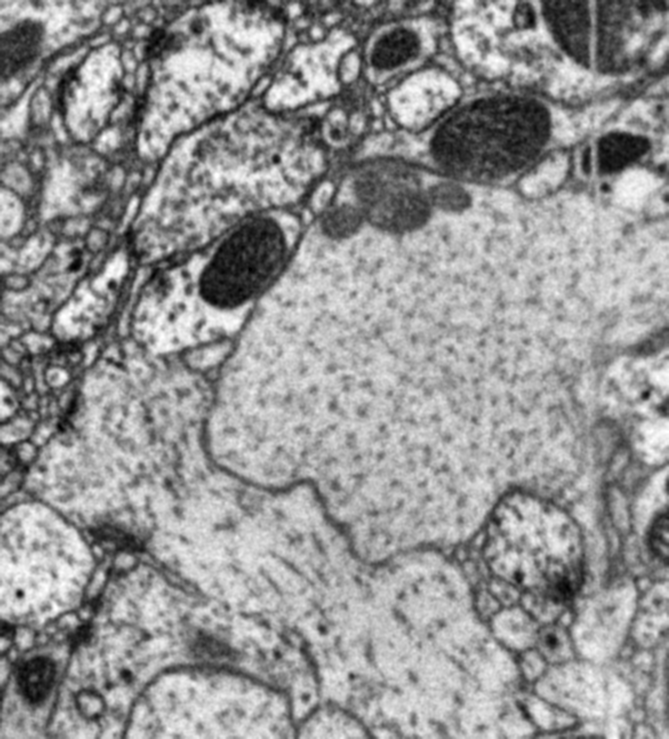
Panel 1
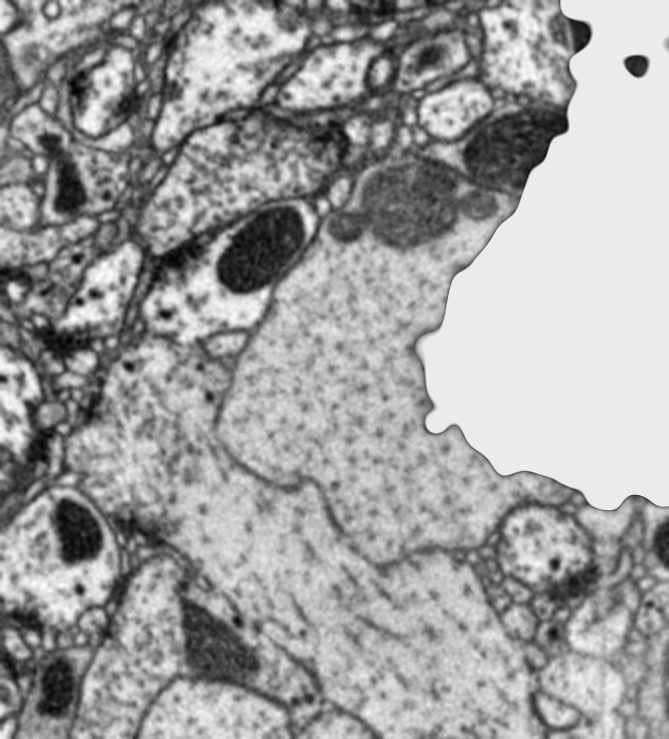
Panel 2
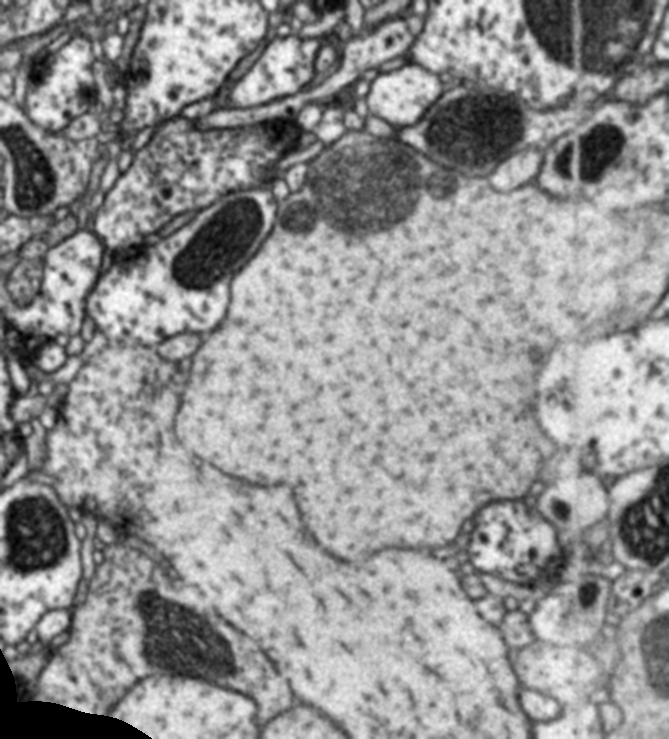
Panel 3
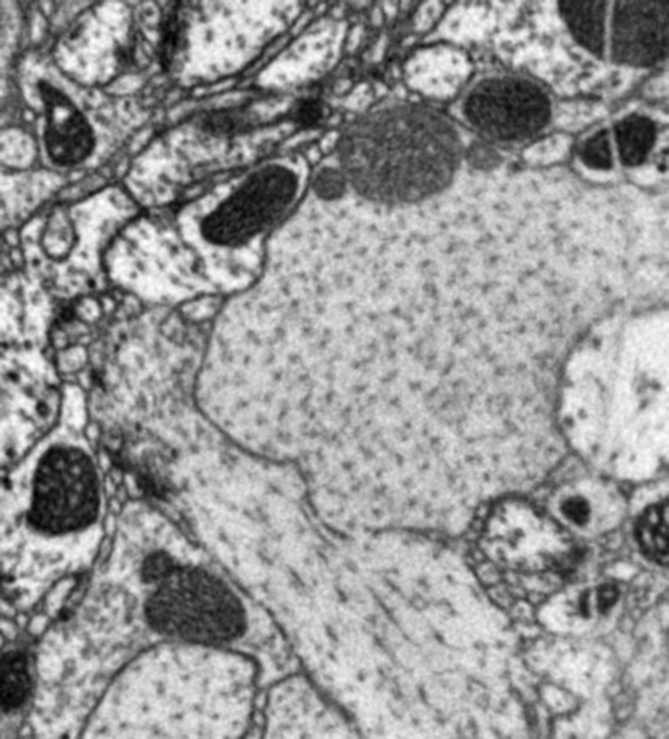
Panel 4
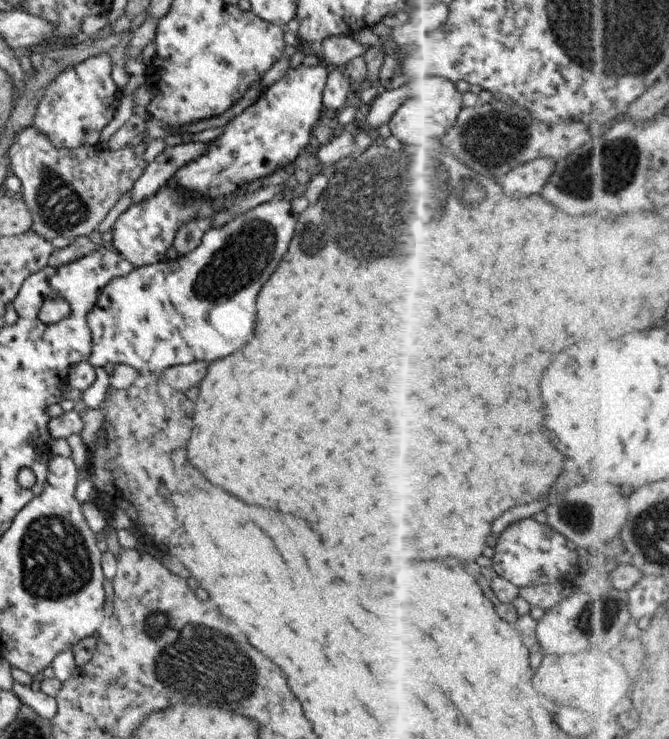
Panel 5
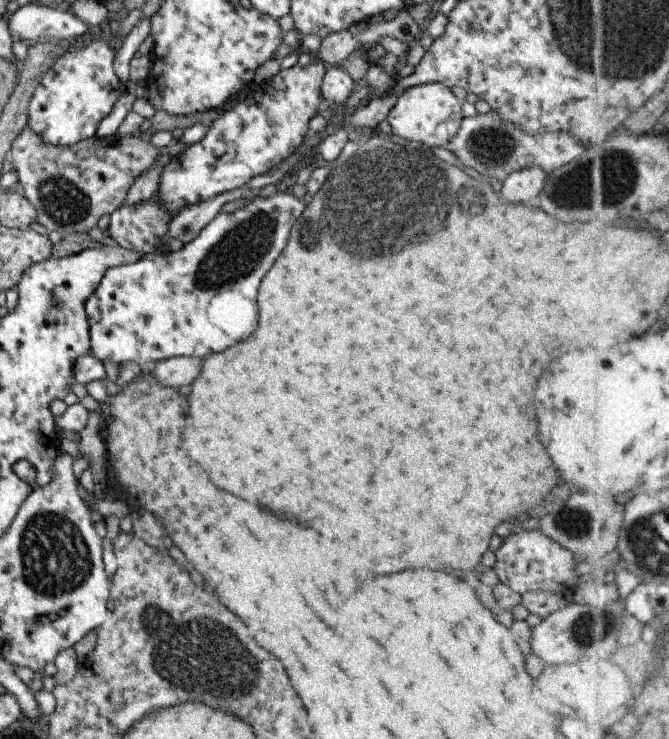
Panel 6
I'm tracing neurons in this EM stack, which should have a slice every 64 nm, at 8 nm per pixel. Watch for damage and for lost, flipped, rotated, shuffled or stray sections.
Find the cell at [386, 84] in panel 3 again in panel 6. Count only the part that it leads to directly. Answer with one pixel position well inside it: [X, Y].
[429, 114]

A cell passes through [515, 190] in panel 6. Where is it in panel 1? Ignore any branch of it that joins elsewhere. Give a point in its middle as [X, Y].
[552, 172]

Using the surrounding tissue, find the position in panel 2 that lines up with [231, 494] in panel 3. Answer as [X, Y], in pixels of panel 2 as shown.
[262, 502]

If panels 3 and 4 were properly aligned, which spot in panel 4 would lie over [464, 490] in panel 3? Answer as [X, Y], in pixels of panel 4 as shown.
[476, 475]

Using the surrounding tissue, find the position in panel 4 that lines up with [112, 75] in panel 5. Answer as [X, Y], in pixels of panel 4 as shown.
[129, 17]

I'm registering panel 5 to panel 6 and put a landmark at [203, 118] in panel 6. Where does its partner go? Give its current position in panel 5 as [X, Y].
[203, 125]

